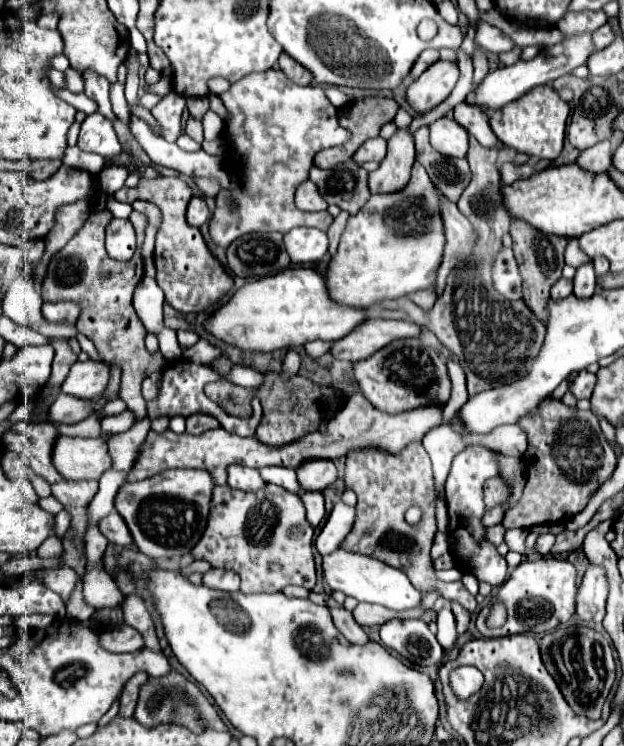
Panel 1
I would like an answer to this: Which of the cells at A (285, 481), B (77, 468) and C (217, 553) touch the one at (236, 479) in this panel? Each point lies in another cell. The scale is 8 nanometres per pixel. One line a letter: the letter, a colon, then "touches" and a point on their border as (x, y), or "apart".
A: touches (261, 476)
B: apart
C: touches (244, 490)

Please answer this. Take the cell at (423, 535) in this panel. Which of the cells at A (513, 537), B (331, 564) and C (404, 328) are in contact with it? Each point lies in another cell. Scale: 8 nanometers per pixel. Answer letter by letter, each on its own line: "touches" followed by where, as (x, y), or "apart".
A: apart
B: touches (385, 564)
C: apart

